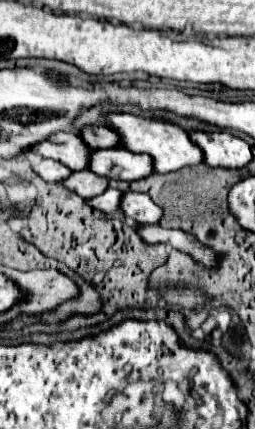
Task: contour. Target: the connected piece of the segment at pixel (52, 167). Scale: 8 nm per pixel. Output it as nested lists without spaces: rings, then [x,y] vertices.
[[[43,160],[41,164],[35,164],[33,170],[47,182],[61,182],[63,178],[71,174],[67,166],[63,166],[61,162],[53,162],[53,160]]]

